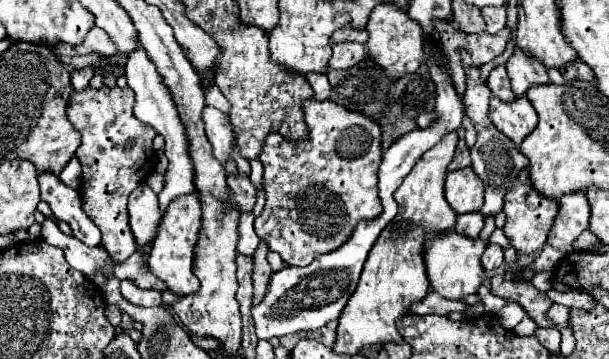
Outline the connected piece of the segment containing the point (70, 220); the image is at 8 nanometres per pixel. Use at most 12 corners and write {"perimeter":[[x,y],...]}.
{"perimeter":[[38,174],[42,200],[72,236],[98,246],[100,230],[84,214],[78,190]]}

